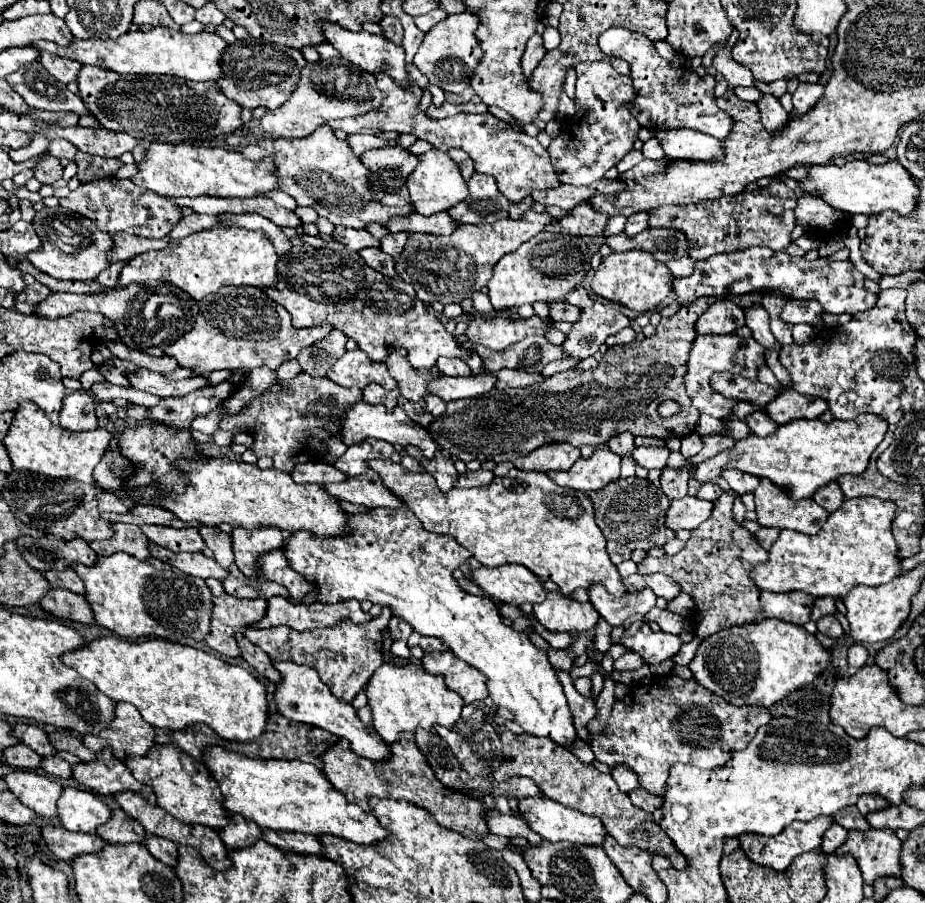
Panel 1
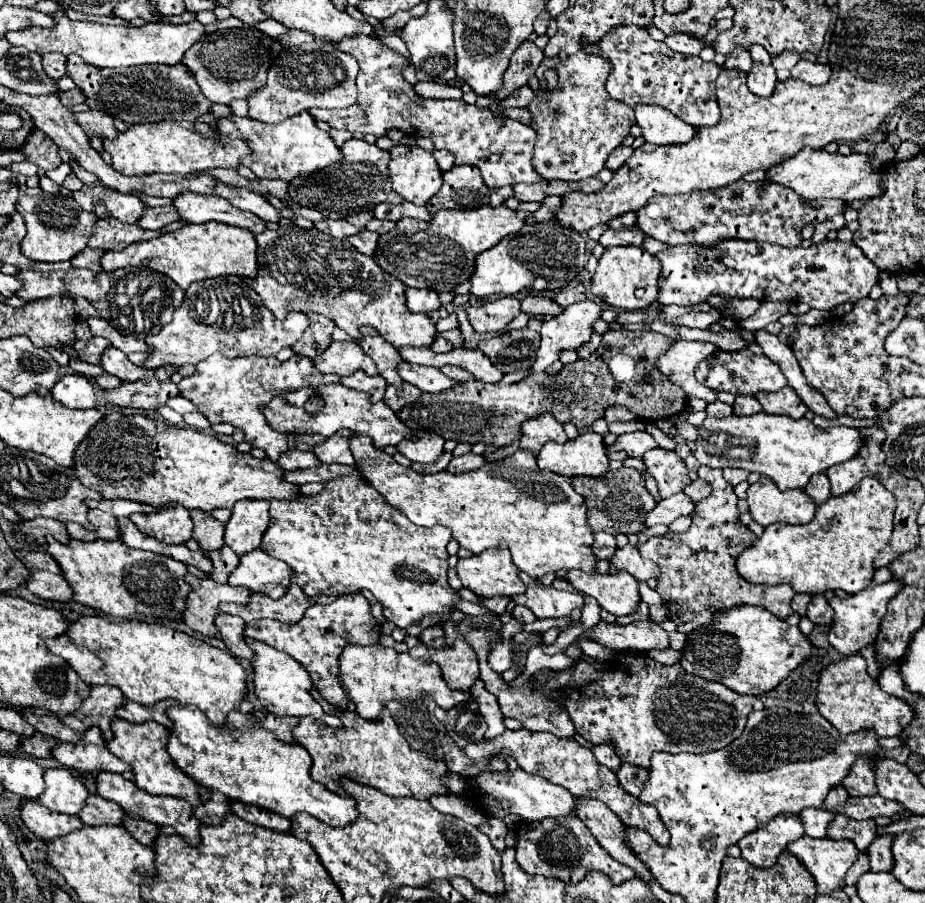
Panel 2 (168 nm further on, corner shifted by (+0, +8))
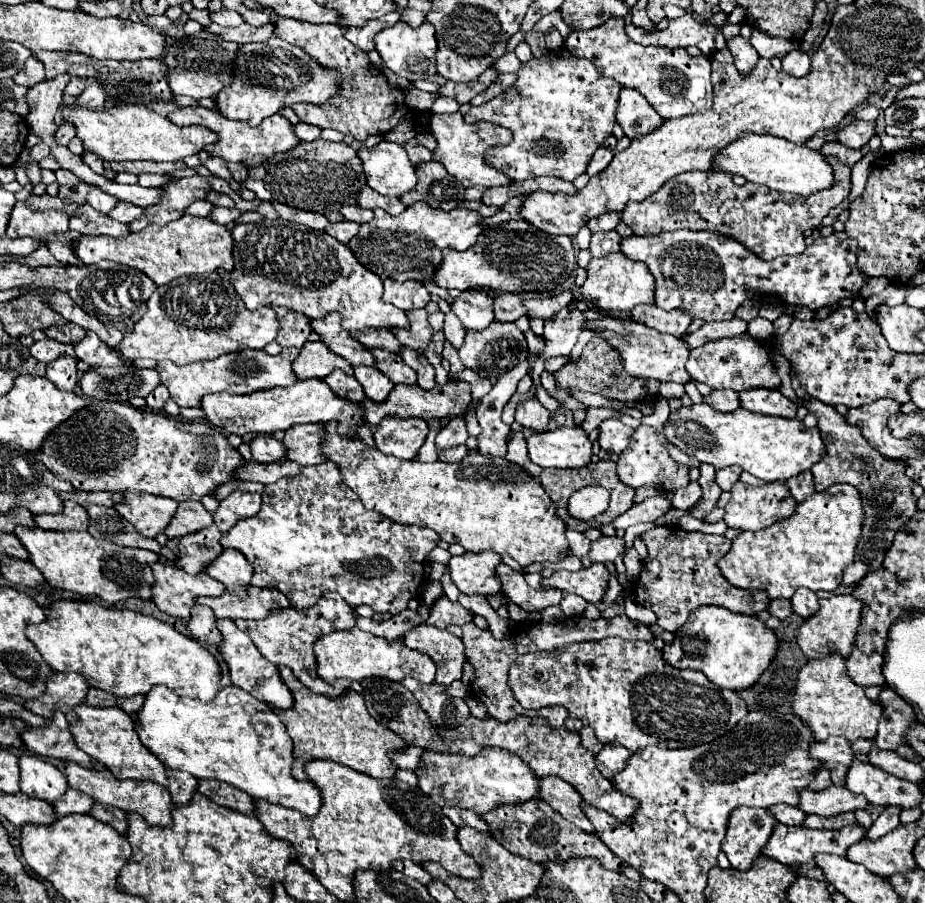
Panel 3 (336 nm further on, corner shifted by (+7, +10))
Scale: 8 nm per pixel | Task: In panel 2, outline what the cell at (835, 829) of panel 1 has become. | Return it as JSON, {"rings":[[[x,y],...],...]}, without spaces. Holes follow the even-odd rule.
{"rings":[[[808,809],[808,811],[800,811],[798,817],[804,823],[804,831],[808,837],[826,837],[828,823],[832,821],[834,813],[826,809]]]}

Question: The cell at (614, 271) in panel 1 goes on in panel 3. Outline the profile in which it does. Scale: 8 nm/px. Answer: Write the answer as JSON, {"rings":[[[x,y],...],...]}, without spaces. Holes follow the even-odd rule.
{"rings":[[[609,253],[605,257],[593,257],[587,265],[587,279],[581,287],[583,297],[593,303],[597,309],[607,313],[623,313],[631,311],[639,303],[653,303],[653,287],[655,279],[649,267],[641,261],[633,261],[619,253]]]}

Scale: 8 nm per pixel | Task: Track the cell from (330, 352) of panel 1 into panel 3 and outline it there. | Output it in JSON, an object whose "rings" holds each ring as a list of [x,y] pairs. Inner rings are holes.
{"rings":[[[275,307],[277,317],[281,321],[281,333],[277,335],[277,343],[281,347],[297,347],[301,349],[309,335],[313,333],[311,329],[311,319],[303,313],[297,313],[287,307]]]}

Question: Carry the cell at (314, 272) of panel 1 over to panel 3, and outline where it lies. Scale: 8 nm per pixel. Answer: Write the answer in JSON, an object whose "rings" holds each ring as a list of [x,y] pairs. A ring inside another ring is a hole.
{"rings":[[[263,219],[261,223],[239,223],[233,227],[235,239],[235,269],[231,273],[231,283],[245,301],[249,309],[259,309],[261,305],[269,307],[291,307],[305,313],[307,317],[323,317],[325,313],[337,311],[341,315],[341,325],[347,331],[369,331],[369,329],[409,329],[407,313],[383,303],[383,281],[363,267],[347,245],[341,245],[337,239],[329,237],[325,231],[315,233],[305,225],[291,223],[285,219]]]}

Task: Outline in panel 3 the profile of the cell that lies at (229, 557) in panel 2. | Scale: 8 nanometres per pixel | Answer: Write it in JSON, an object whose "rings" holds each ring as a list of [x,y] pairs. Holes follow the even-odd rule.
{"rings":[[[211,525],[201,533],[169,539],[167,547],[177,555],[177,565],[183,571],[197,575],[203,573],[207,565],[213,563],[225,551],[221,545],[221,535],[223,533],[217,529],[217,525]]]}

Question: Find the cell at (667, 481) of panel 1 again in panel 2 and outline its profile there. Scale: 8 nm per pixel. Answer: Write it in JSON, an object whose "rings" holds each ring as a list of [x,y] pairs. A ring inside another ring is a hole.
{"rings":[[[656,447],[656,449],[646,451],[642,461],[646,465],[644,473],[656,481],[662,499],[674,493],[680,493],[690,483],[688,469],[674,451],[664,451]]]}

